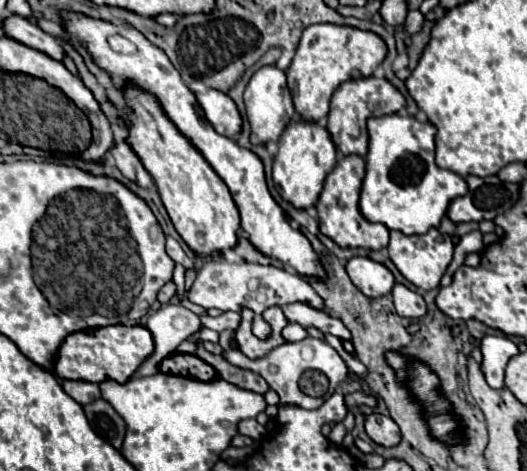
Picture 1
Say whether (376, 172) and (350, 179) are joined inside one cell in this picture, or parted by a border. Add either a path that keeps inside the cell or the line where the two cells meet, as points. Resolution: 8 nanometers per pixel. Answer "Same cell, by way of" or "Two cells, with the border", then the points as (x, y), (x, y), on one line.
Two cells, with the border (364, 158), (366, 174), (360, 193), (359, 210), (365, 220), (383, 224), (390, 231)

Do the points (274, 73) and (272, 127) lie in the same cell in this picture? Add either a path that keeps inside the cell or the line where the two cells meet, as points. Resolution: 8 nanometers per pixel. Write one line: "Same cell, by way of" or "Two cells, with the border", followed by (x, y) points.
Same cell, by way of (260, 90)

